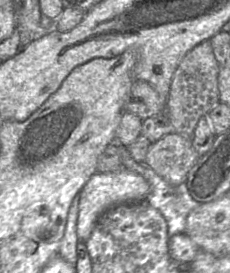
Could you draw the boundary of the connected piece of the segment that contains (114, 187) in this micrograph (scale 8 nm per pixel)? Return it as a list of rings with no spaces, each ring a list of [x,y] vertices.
[[[125,168],[115,172],[98,172],[92,175],[82,188],[79,197],[77,219],[79,241],[86,242],[90,238],[97,220],[105,211],[122,204],[146,201],[149,191],[150,186],[143,176]]]

